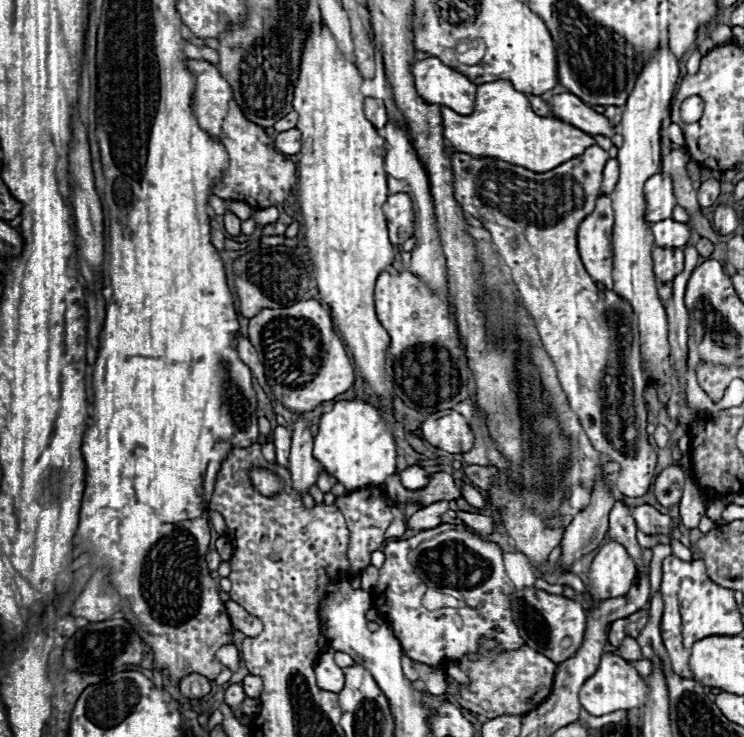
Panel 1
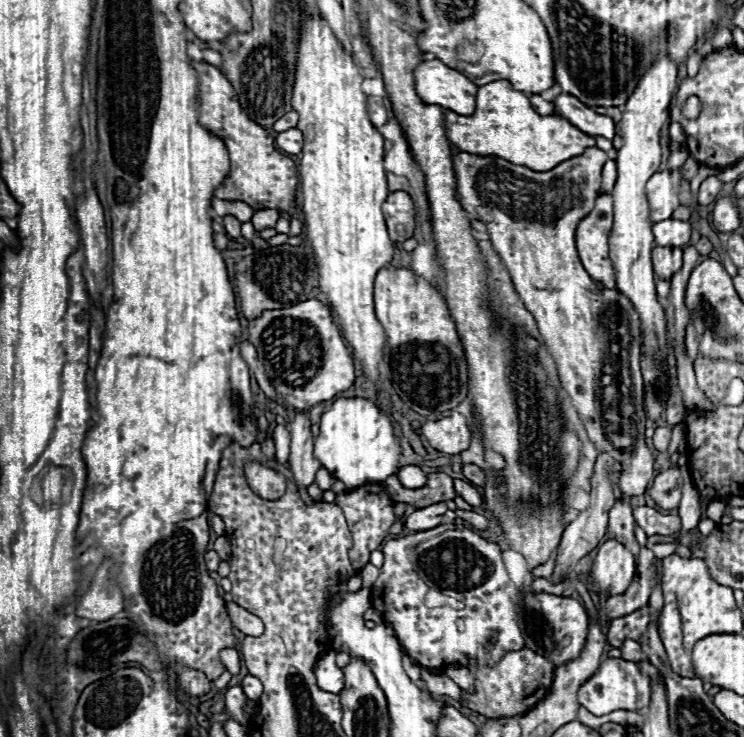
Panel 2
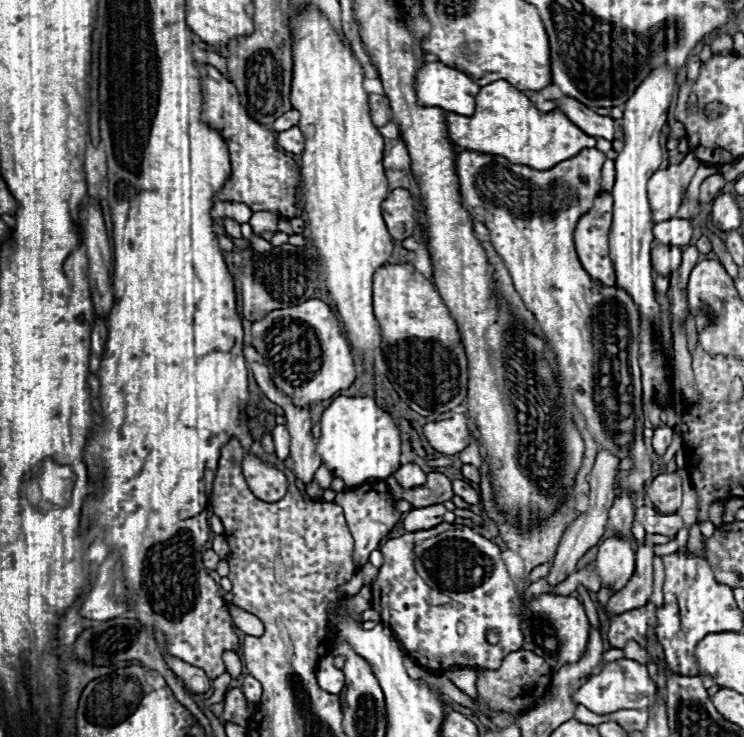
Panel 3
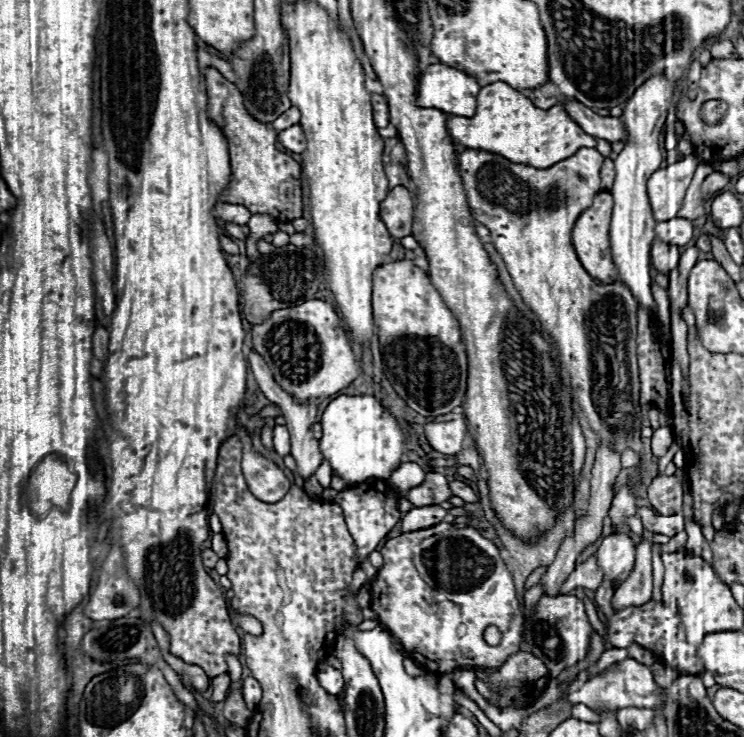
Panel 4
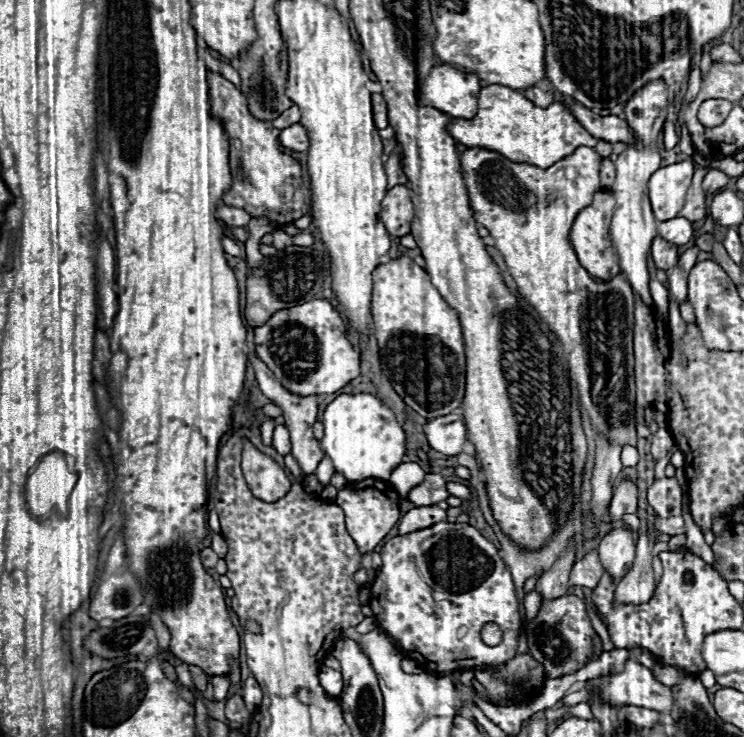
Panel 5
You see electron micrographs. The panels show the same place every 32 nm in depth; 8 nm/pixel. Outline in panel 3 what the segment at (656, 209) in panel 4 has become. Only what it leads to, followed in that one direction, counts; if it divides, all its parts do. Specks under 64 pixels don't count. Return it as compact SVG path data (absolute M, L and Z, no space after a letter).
M688 154L682 164L652 174L648 180L648 200L654 222L670 220L676 214L682 204L682 192L690 184L698 166L700 162Z

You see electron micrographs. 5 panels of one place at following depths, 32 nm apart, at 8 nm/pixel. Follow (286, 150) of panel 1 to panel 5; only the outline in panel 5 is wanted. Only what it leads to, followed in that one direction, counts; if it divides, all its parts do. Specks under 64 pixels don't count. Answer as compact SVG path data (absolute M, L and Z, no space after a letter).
M292 124L290 128L284 128L280 132L280 142L284 148L290 148L294 152L304 152L308 150L308 136L302 124Z

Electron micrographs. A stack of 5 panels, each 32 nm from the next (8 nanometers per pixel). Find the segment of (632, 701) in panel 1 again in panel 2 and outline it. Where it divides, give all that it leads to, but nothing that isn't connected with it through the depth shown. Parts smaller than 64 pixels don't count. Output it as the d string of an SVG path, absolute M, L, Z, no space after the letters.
M604 656L598 672L582 684L582 688L578 692L578 702L594 716L604 716L614 710L646 708L646 704L650 702L650 692L652 692L652 686L650 686L648 676L644 676L634 662Z

